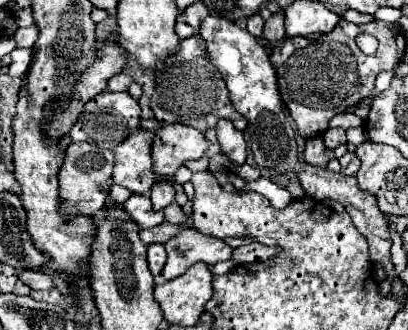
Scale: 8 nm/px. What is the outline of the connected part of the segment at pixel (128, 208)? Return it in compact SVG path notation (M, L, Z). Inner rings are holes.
M131 195L125 203L123 203L123 211L139 225L139 229L149 229L155 227L159 223L163 223L163 213L161 211L153 211L151 201L147 195Z

